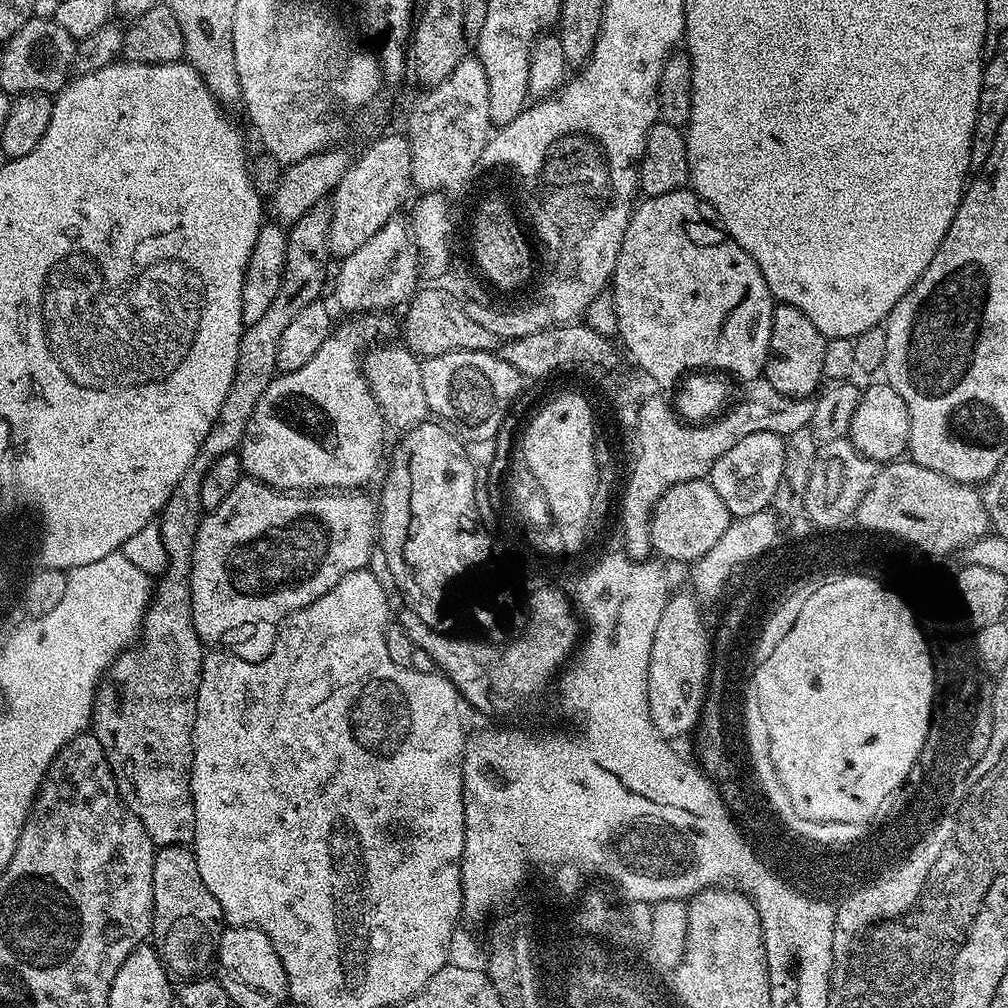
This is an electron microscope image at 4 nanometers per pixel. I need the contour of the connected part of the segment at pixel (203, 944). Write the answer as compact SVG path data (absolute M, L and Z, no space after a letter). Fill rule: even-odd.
M183 844L157 847L150 940L169 977L185 982L207 973L207 968L213 967L223 918L214 894L206 890L206 882L202 882L202 874L198 874L196 853L191 847Z

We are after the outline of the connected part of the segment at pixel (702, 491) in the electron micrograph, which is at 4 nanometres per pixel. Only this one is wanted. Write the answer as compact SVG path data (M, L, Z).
M711 479L678 482L670 486L670 490L666 490L666 494L662 494L658 502L652 505L650 518L652 552L665 561L701 560L704 553L718 543L718 538L726 534L733 519L730 510L726 510L726 502L722 502L718 490L714 490Z

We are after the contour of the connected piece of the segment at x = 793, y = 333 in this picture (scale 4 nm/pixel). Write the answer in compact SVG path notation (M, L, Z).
M777 303L772 309L770 346L764 363L763 379L768 380L770 386L778 390L778 394L811 397L824 380L822 357L827 345L828 340L820 333L818 326L814 326L814 322L810 322L810 318L802 314L802 310L789 304Z

